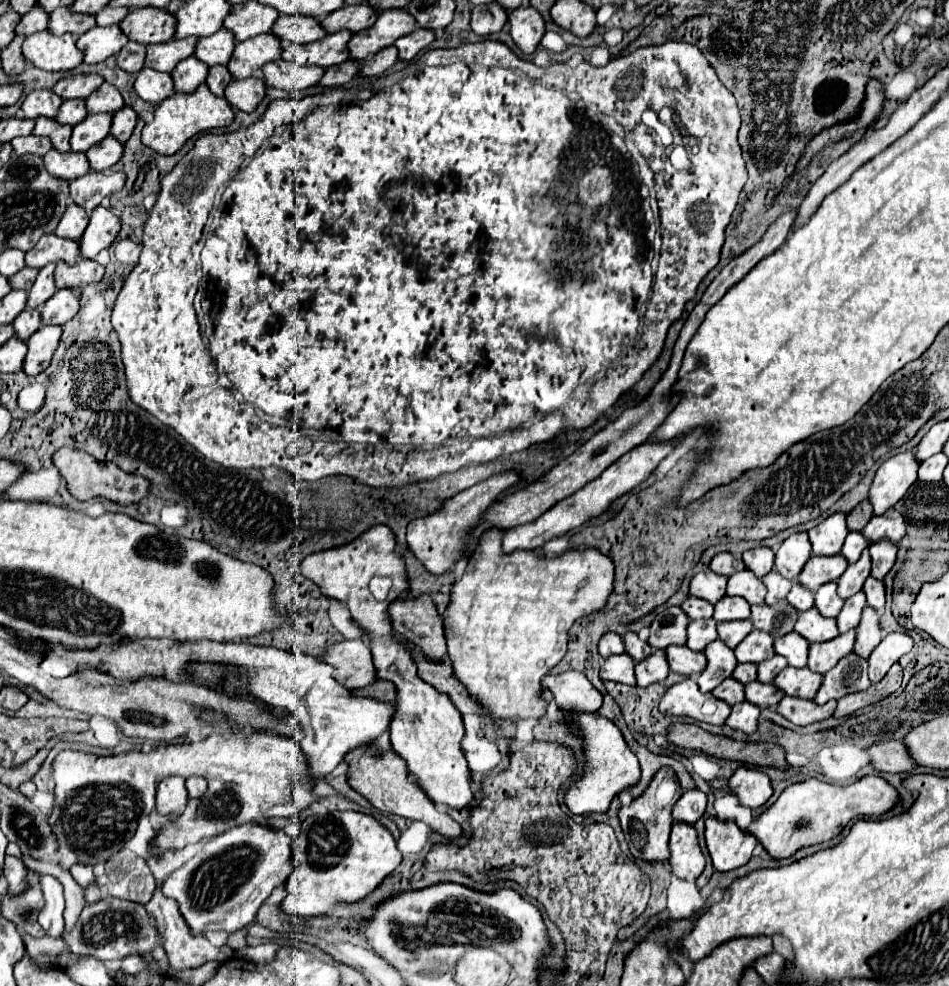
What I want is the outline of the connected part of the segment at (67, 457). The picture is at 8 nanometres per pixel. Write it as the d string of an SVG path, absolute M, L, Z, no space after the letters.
M64 447L64 449L56 451L54 465L60 469L60 473L62 473L66 485L68 485L68 491L78 501L104 497L104 499L110 499L110 501L120 503L120 505L132 505L132 503L138 503L142 497L146 497L148 489L150 489L150 481L146 481L146 477L126 473L120 467L116 467L114 463L96 461L92 455L88 455L84 451L70 449L70 447Z

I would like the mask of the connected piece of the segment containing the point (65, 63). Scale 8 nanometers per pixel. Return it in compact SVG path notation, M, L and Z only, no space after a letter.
M48 29L26 37L22 51L32 65L44 71L70 71L84 61L84 53L76 47L74 35L54 35Z

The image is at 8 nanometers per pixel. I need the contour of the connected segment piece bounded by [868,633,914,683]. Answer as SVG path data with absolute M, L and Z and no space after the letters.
M888 633L868 657L870 681L878 683L888 673L888 669L912 647L914 647L914 639L908 633Z

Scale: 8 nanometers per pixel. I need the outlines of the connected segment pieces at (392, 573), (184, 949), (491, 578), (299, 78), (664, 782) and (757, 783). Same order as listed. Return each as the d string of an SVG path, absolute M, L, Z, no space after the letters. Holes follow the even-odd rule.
M374 525L350 543L342 547L332 547L324 551L310 553L300 563L300 573L310 581L318 583L326 597L344 601L358 621L358 625L370 637L370 649L374 655L376 671L380 679L390 679L398 687L398 713L390 723L390 741L394 751L406 759L410 775L420 787L434 799L440 809L464 809L472 803L474 791L470 787L470 767L462 751L464 723L458 709L452 705L450 697L438 693L430 683L418 677L416 663L410 651L394 637L390 617L386 613L388 605L408 593L406 565L394 553L396 535L388 525ZM384 575L392 579L390 593L384 601L376 601L368 589L372 577Z
M156 883L156 889L154 889L154 895L152 899L146 903L146 911L156 919L158 923L158 933L160 933L160 939L162 939L162 947L166 949L168 953L168 959L170 959L170 965L174 969L186 969L186 967L198 967L206 961L228 961L232 957L232 949L228 945L222 945L222 947L214 947L206 937L202 935L192 935L190 927L186 925L186 919L182 917L180 909L178 909L178 903L176 899L170 899L162 893L162 883Z
M490 527L478 543L478 559L468 563L460 581L452 585L452 599L446 609L446 639L454 677L492 721L542 719L552 693L542 687L542 677L566 655L568 631L584 615L600 611L614 583L614 561L596 547L572 547L560 555L544 557L536 549L514 553L502 551L506 531Z
M282 59L270 61L262 67L262 77L268 87L300 91L316 85L324 75L322 67L300 67Z
M660 767L656 771L656 775L652 777L652 781L648 783L646 791L632 799L630 805L622 805L618 811L618 819L620 819L620 827L626 835L630 853L634 855L634 859L644 859L644 861L668 861L668 835L670 835L670 827L672 827L672 807L680 797L680 785L678 785L678 777L670 767Z
M740 765L732 773L732 777L728 779L728 789L738 797L738 801L744 807L750 807L750 809L758 809L772 795L772 785L768 775L756 769L748 769L744 765Z

